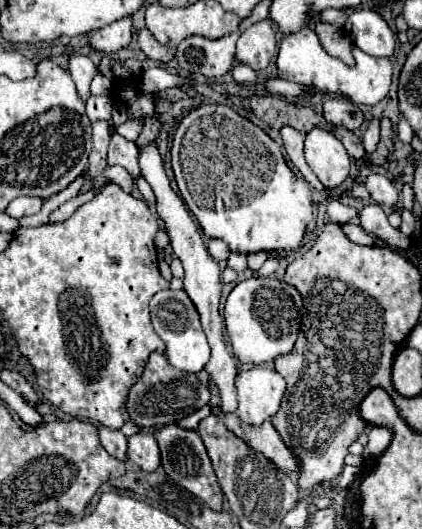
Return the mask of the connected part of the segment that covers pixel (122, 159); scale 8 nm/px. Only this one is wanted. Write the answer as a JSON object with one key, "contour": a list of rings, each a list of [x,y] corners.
{"contour":[[[117,133],[111,135],[111,143],[109,143],[109,151],[107,151],[107,163],[109,165],[121,165],[137,179],[137,177],[141,177],[137,157],[139,157],[139,151],[137,151],[135,143],[123,139]]]}

